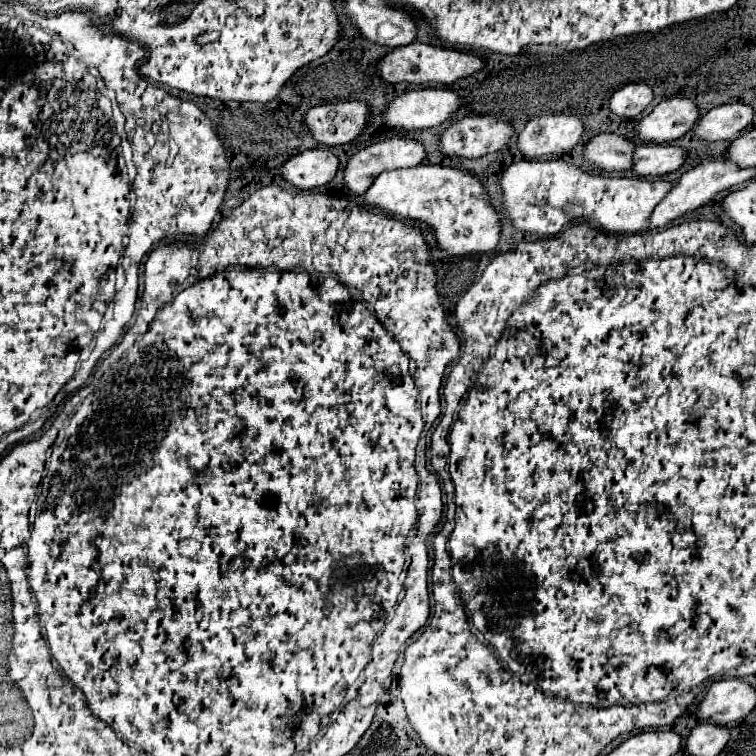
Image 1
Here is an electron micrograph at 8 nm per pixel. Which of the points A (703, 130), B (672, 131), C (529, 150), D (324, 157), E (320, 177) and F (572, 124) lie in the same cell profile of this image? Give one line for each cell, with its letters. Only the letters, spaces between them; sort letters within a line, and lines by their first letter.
A
B
C F
D E

